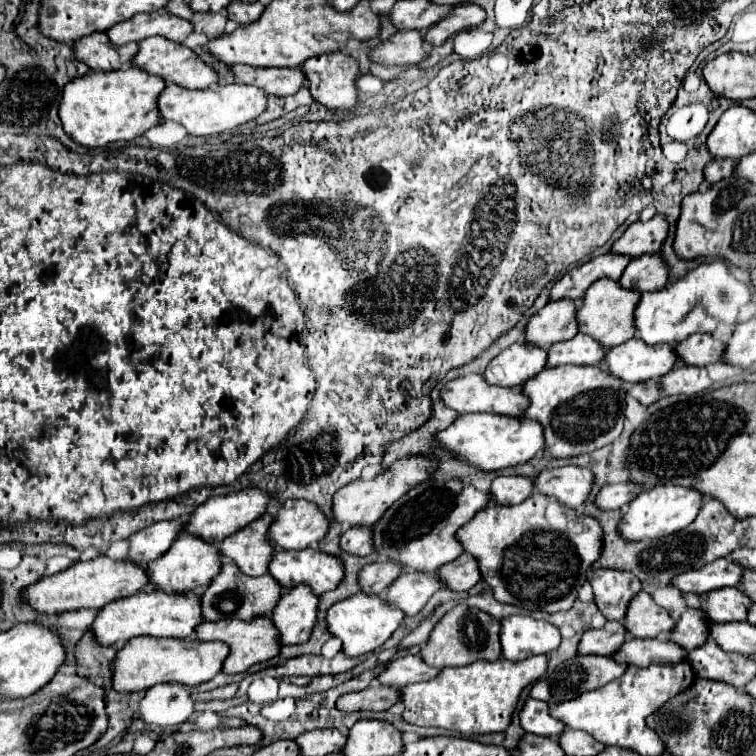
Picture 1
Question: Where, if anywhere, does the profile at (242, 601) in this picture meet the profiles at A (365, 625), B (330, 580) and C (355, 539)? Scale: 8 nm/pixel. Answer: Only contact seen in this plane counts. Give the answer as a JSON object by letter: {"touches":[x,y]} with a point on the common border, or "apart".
{"A":"apart","B":{"touches":[276,580]},"C":"apart"}

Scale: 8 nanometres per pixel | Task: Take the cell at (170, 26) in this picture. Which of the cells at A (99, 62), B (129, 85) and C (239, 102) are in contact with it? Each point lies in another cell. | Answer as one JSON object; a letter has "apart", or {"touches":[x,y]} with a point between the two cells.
{"A":{"touches":[118,45]},"B":"apart","C":"apart"}

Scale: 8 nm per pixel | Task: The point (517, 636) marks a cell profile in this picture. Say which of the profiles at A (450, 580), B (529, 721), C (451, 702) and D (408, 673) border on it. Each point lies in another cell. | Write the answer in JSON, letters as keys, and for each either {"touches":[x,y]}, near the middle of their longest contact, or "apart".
{"A":"apart","B":"apart","C":{"touches":[523,659]},"D":"apart"}

